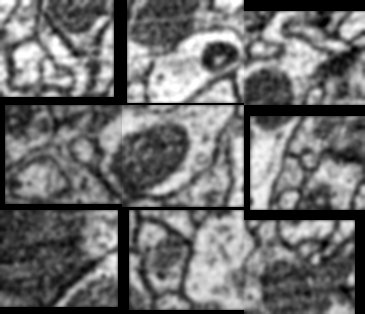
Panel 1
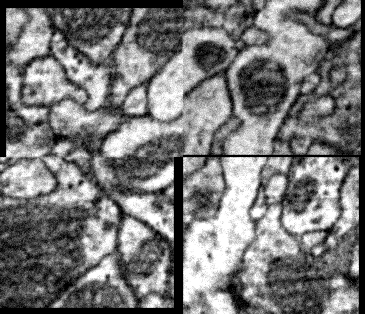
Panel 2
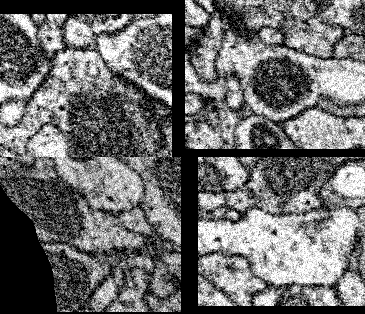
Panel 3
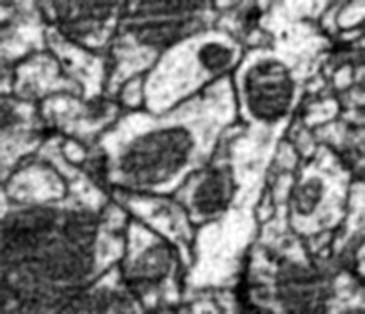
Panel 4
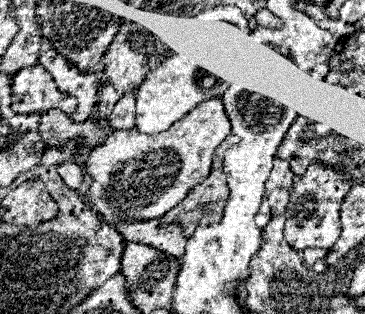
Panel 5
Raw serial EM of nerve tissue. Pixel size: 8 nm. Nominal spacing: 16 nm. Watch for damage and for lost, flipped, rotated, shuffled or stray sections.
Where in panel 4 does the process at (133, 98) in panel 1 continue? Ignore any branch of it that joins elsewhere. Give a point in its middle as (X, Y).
(131, 97)

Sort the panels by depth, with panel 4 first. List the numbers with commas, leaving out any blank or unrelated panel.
4, 2, 5, 1, 3

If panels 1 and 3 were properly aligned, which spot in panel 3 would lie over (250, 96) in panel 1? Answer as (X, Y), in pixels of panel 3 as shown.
(283, 98)

